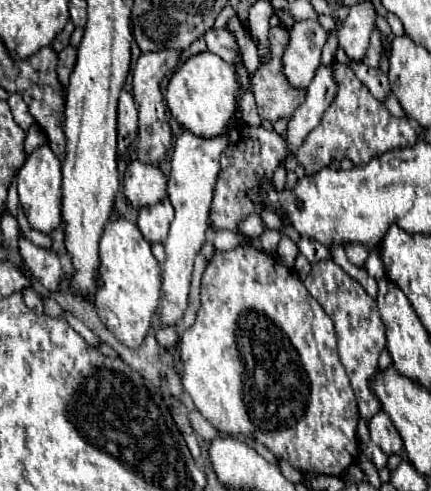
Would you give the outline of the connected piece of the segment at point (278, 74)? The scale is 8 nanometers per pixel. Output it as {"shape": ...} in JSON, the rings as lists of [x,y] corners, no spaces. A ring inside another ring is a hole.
{"shape":[[[270,28],[270,34],[268,34],[268,44],[270,44],[270,54],[268,54],[268,60],[262,62],[258,66],[258,70],[254,72],[252,76],[252,92],[254,92],[254,98],[256,98],[256,104],[258,104],[258,112],[264,120],[270,120],[270,122],[276,122],[278,118],[284,118],[284,120],[290,120],[294,110],[304,102],[304,90],[298,90],[294,86],[290,86],[290,82],[286,82],[286,76],[282,74],[282,50],[286,48],[286,42],[290,40],[290,32],[286,28]]]}

